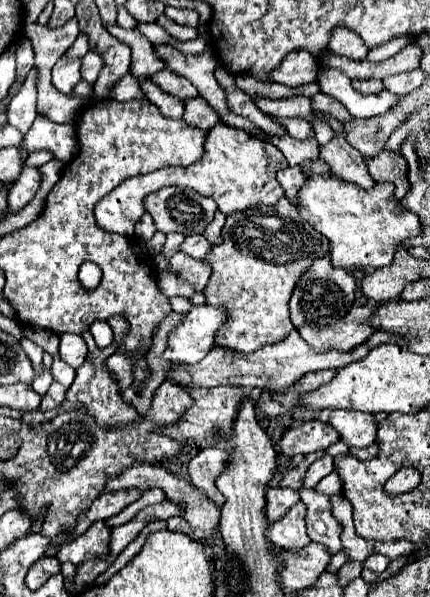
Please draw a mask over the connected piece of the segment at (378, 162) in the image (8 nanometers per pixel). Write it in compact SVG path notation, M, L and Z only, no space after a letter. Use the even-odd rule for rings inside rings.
M383 150L379 156L373 156L367 160L367 168L373 180L387 180L395 184L395 198L401 200L407 190L409 190L409 180L407 180L407 162L403 156Z

